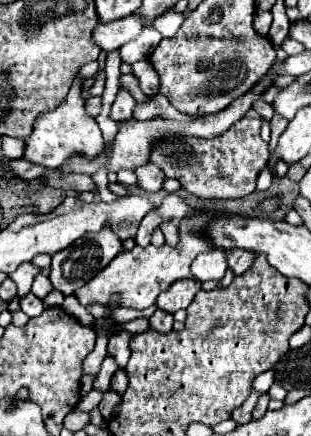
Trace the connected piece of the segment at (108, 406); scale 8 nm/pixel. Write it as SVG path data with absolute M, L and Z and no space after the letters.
M107 390L107 392L103 394L103 400L99 402L101 416L103 416L105 420L109 420L109 418L117 412L119 406L121 406L121 394L115 392L115 390Z

